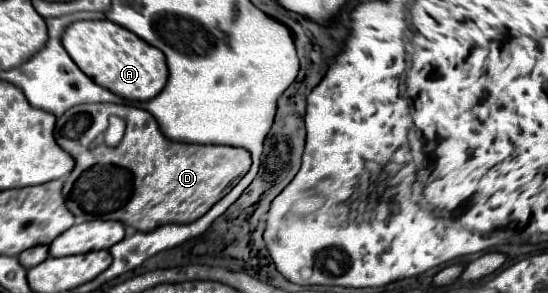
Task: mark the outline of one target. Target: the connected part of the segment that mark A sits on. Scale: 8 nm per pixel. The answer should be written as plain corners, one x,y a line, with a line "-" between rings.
109,19
73,23
63,35
63,47
87,77
127,101
153,99
169,77
165,55
157,47

